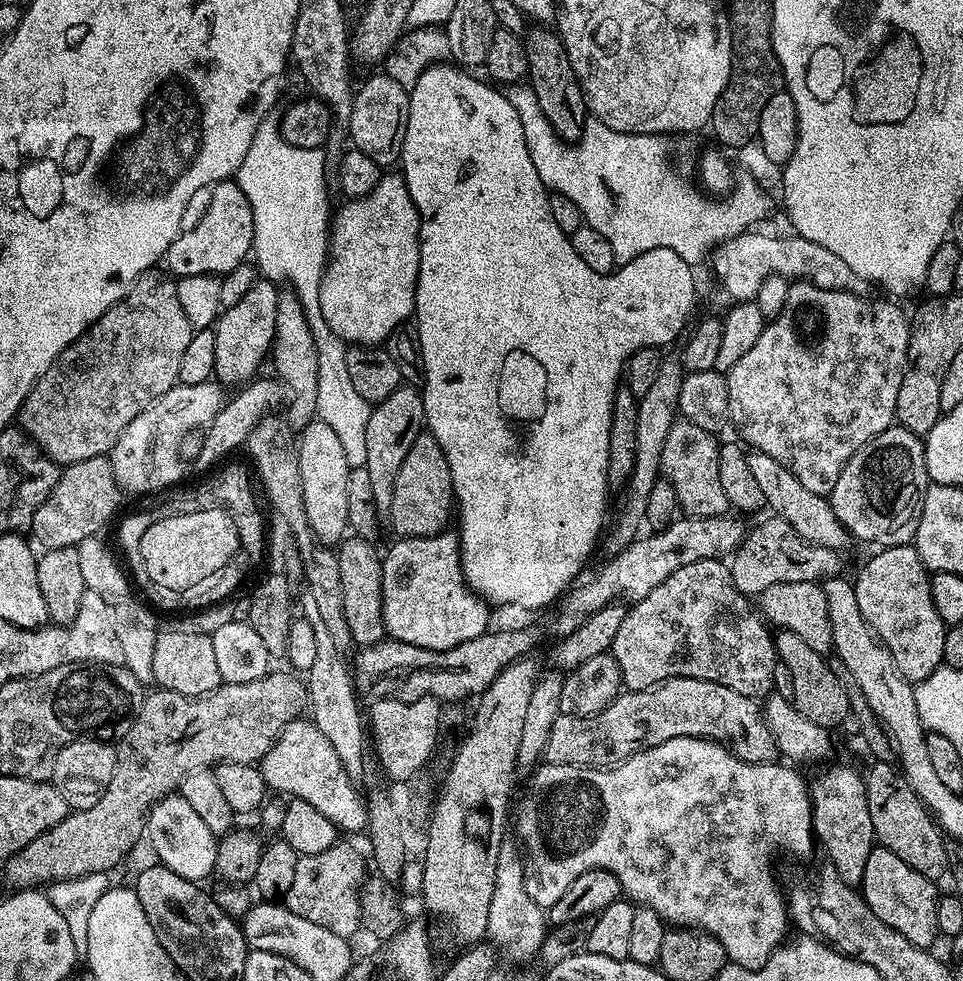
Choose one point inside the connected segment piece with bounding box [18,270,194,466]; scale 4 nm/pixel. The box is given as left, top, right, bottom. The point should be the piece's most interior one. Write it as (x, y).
(77, 409)

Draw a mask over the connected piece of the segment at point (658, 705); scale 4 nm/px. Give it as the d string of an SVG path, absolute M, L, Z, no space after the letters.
M679 676L673 680L663 680L652 688L643 688L637 692L621 691L615 700L589 716L557 716L554 726L550 726L550 738L546 738L543 763L557 768L569 765L579 768L611 768L613 764L621 764L626 758L650 746L658 746L670 738L702 738L704 741L718 740L732 749L733 757L742 758L742 762L750 762L757 766L768 766L777 759L778 749L774 734L764 720L761 705L751 696L738 694L738 690L730 690L718 682L710 682L702 678L686 678Z

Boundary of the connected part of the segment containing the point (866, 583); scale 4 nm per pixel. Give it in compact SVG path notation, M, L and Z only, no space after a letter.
M903 544L893 548L880 548L877 556L872 556L864 564L864 569L854 576L858 610L862 610L862 618L876 637L890 650L894 658L894 666L906 680L919 682L925 680L934 670L944 664L944 634L946 625L938 618L938 610L934 610L934 598L930 594L932 578L924 567L922 558L916 553L912 544Z

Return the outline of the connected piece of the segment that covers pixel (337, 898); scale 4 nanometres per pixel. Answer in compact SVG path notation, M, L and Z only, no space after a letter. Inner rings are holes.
M337 842L330 850L322 850L322 854L310 854L300 857L294 873L294 882L290 890L282 897L283 903L298 918L306 918L306 922L314 922L314 926L326 926L326 930L345 938L352 938L356 931L361 931L360 923L360 889L366 879L364 860L348 844Z

